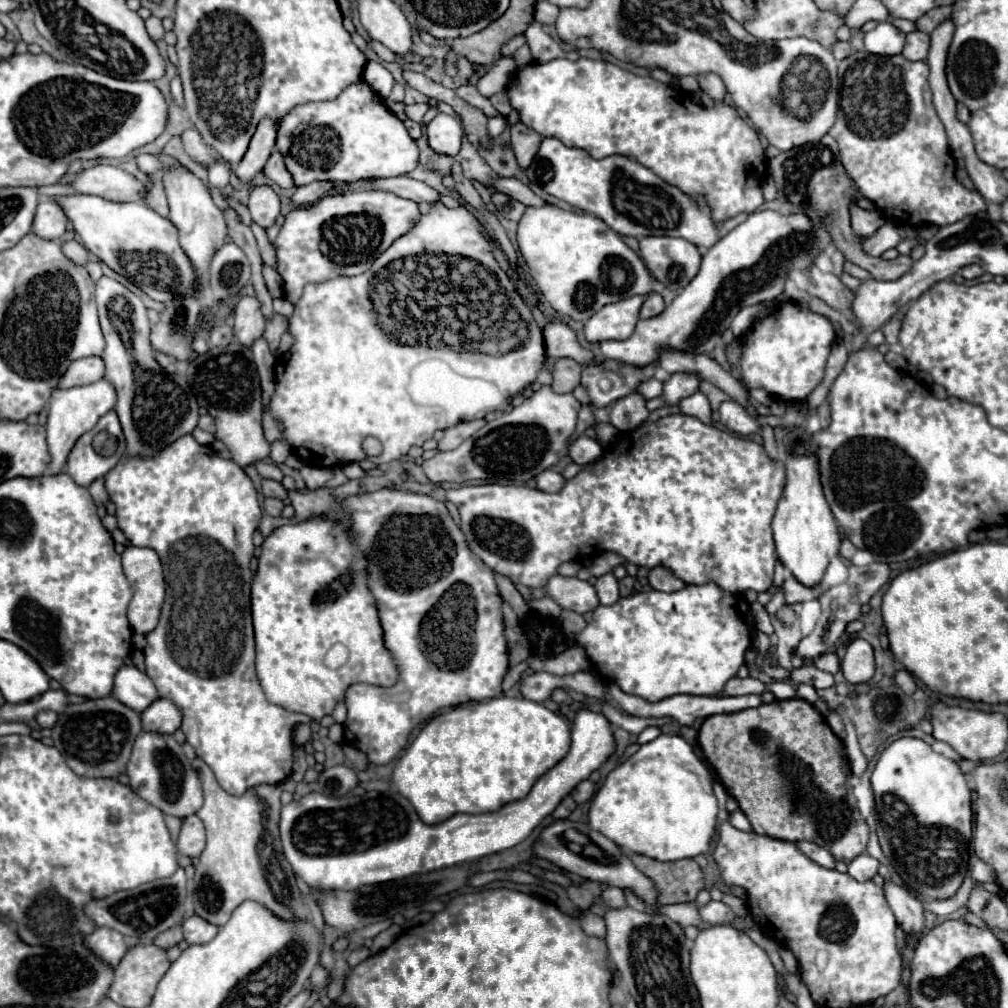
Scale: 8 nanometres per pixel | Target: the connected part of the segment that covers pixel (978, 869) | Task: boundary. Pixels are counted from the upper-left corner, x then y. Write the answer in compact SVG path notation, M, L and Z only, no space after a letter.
M977 861L971 869L971 877L979 883L985 883L985 881L995 881L995 875L991 873L991 867L989 865L983 865L983 861Z

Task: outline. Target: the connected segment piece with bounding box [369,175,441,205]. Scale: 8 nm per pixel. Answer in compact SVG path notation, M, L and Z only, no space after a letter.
M389 177L389 179L369 179L371 181L371 187L373 189L381 189L381 191L389 191L389 193L395 193L399 197L405 197L405 199L411 199L415 203L421 203L421 201L427 201L427 203L439 203L441 201L441 193L435 191L433 187L421 183L421 181L415 181L415 179L409 179L409 177Z

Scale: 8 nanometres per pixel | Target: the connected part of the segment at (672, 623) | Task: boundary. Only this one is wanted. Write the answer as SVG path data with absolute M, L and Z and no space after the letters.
M711 581L705 585L685 585L681 591L673 593L641 591L621 597L611 607L599 605L593 611L593 621L577 633L575 643L585 649L603 679L615 681L619 689L643 697L645 701L661 701L677 693L721 695L727 681L737 677L739 667L745 663L745 651L753 641L753 625L753 615L745 599L725 593Z

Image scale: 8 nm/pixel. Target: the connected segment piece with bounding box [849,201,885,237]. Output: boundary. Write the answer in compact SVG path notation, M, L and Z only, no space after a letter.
M855 201L851 203L851 227L855 231L855 235L861 235L861 237L869 237L873 235L883 223L885 223L885 217L883 213L879 211L873 211L873 213L867 213L865 209L861 209Z

